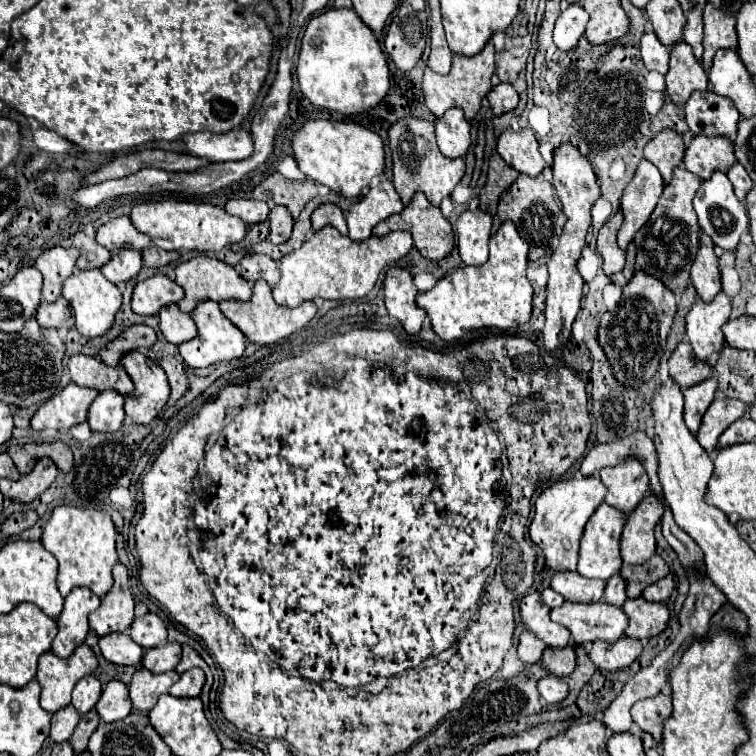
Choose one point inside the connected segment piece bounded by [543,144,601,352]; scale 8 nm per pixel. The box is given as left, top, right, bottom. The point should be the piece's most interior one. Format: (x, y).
(573, 178)

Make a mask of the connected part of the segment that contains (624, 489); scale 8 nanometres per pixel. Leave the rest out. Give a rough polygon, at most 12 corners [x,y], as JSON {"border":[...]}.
{"border":[[639,460],[603,468],[605,502],[629,516],[649,492]]}

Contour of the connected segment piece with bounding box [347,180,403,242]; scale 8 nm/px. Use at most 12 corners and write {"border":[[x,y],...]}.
{"border":[[393,184],[371,186],[347,212],[349,238],[367,240],[377,222],[399,214]]}

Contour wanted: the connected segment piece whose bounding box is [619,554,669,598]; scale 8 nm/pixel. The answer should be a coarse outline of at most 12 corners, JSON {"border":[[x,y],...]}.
{"border":[[655,554],[645,564],[623,566],[619,576],[627,596],[639,598],[643,588],[669,574],[665,560]]}

